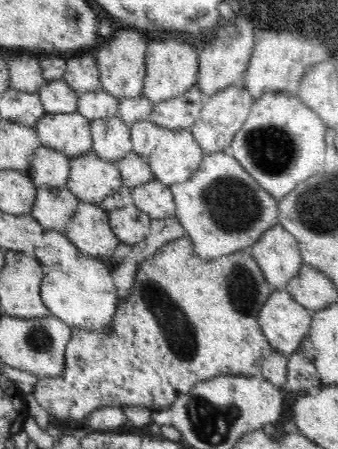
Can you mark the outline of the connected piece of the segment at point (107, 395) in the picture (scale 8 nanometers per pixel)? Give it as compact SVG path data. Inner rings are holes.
M188 237L177 238L165 246L149 259L145 259L137 267L133 289L129 291L129 297L117 302L117 309L110 323L101 329L87 329L71 327L71 339L65 347L65 369L55 379L40 379L33 389L33 397L41 405L49 417L61 419L61 421L78 421L81 423L92 411L102 407L123 407L123 406L145 406L153 412L167 409L183 392L190 391L196 383L203 383L205 380L213 379L213 376L261 376L261 365L275 352L274 347L264 336L258 322L259 311L263 303L267 301L273 287L263 275L256 259L253 259L249 250L240 250L236 253L222 256L213 260L201 259L195 252L193 242Z

